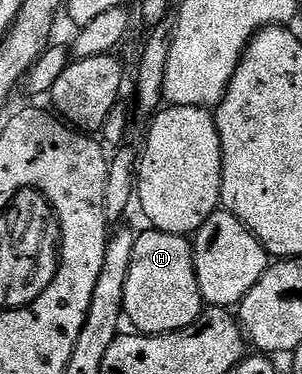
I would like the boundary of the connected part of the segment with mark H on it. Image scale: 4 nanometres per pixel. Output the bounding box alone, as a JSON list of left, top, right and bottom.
[125,228,203,334]

